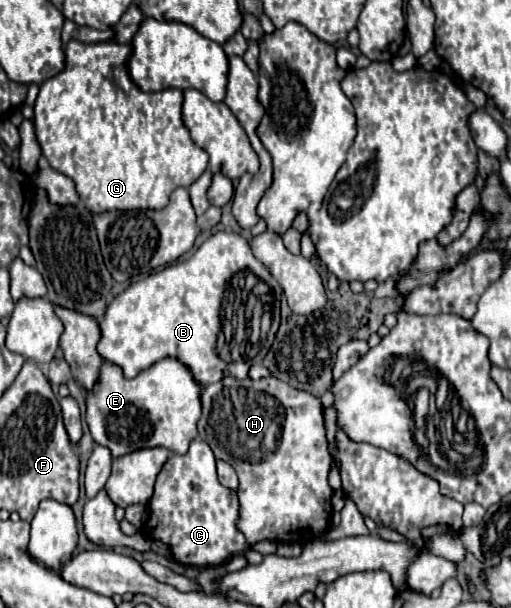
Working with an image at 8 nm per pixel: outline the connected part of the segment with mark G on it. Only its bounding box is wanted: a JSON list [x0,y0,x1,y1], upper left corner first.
[34,40,208,212]

